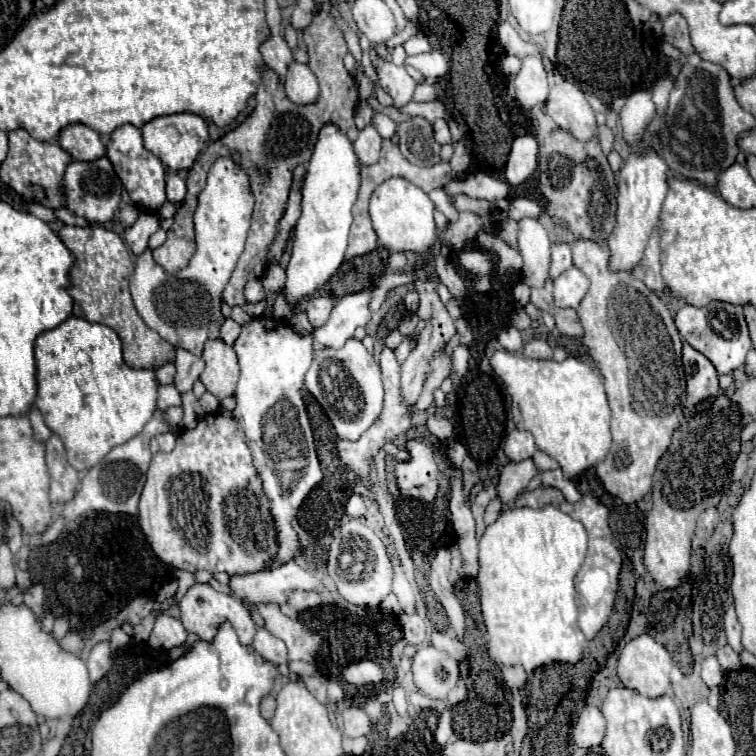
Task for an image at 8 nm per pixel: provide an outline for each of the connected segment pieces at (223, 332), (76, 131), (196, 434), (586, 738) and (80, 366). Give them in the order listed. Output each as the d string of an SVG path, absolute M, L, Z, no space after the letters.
M228 317L228 319L222 323L222 327L220 327L220 339L222 339L226 345L232 345L232 343L236 341L238 333L240 333L240 325L238 325L236 321L232 321L230 317Z
M80 123L62 129L58 143L76 161L96 161L106 155L106 147L100 141L100 135L94 129Z
M210 413L210 415L202 417L194 429L182 431L176 437L176 447L170 453L156 453L152 457L152 465L148 469L148 477L146 477L142 497L140 497L138 511L140 511L140 527L142 527L146 539L150 543L152 551L158 555L160 561L164 561L166 565L172 565L176 569L182 569L182 571L192 571L194 573L194 571L204 569L204 571L210 571L210 573L224 571L228 575L244 575L244 573L254 573L254 571L264 569L268 563L272 563L276 559L276 553L278 553L278 533L276 533L274 517L270 513L270 499L266 497L266 493L262 489L262 479L260 479L258 471L252 465L252 455L250 455L250 449L248 449L248 445L244 441L242 431L238 429L238 425L236 425L236 421L232 417L222 415L222 413Z
M594 705L584 707L584 711L578 715L578 721L572 729L574 745L588 749L588 751L598 749L604 739L604 729L606 729L606 721L604 721L600 709Z
M70 315L62 325L42 333L34 345L36 367L38 367L38 397L36 407L40 409L48 429L56 433L66 453L68 461L78 469L90 469L108 455L114 447L136 437L144 425L152 419L158 403L158 383L152 369L132 369L123 360L122 342L118 335L100 323L88 323L86 319Z

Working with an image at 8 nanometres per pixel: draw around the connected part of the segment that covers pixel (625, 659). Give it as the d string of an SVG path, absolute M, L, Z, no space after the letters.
M640 635L626 643L618 659L618 679L624 687L642 693L648 699L658 699L670 691L670 671L674 667L672 655L664 649L664 645L656 643L650 635Z

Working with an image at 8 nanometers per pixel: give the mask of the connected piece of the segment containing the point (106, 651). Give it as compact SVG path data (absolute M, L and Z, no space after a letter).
M102 641L98 645L92 647L90 651L90 657L86 661L88 665L88 671L90 671L90 681L96 683L100 681L112 667L112 651L110 651L110 643L108 641Z

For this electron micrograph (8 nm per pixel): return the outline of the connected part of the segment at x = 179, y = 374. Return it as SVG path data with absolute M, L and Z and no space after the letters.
M176 349L176 379L174 379L174 387L184 393L188 389L192 389L194 381L200 377L200 373L204 371L204 361L200 357L196 357L194 353L186 351L186 349Z

